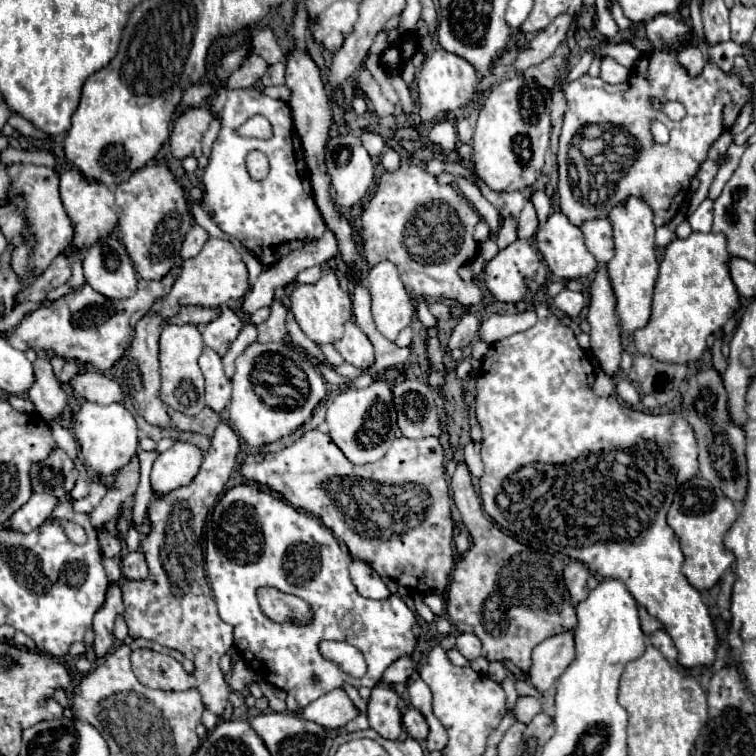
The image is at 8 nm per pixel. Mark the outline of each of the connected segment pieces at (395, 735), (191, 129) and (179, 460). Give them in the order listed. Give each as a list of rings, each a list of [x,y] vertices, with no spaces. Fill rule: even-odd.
[[[381,685],[371,689],[371,699],[367,705],[369,725],[385,739],[399,739],[403,731],[403,709],[399,703],[401,697],[393,689]]]
[[[193,107],[183,111],[171,131],[169,147],[171,155],[175,159],[185,159],[185,157],[199,157],[201,155],[201,139],[211,123],[213,115],[207,107]]]
[[[177,441],[171,449],[157,455],[151,471],[151,487],[163,495],[181,485],[189,485],[203,461],[203,451],[185,441]]]

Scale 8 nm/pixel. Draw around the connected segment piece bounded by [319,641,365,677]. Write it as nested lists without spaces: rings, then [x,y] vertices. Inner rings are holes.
[[[323,641],[319,645],[321,653],[335,661],[345,673],[349,673],[351,677],[357,677],[359,675],[359,665],[365,665],[365,659],[361,655],[359,649],[355,649],[353,645],[349,643],[337,643],[337,641]]]

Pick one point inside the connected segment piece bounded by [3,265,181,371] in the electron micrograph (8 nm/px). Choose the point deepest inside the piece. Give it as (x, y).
(86, 326)

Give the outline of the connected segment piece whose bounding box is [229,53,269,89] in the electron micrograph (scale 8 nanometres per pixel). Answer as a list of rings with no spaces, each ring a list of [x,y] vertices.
[[[251,53],[243,65],[229,77],[229,87],[235,87],[235,89],[241,89],[241,87],[251,87],[255,83],[261,81],[261,77],[265,75],[267,71],[267,61],[261,59],[257,53]]]

